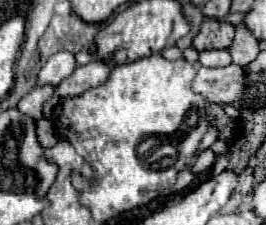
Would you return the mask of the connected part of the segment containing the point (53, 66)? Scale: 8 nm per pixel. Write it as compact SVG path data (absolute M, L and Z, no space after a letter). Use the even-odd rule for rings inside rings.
M71 52L53 54L37 76L37 86L57 86L75 70L75 58Z

